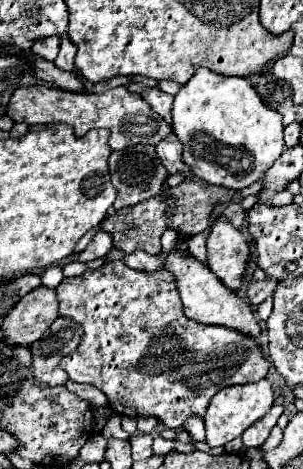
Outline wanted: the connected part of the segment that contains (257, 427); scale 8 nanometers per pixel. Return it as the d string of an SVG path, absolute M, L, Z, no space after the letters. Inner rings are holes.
M274 404L271 410L261 418L257 420L253 426L249 426L245 432L243 432L243 444L247 448L251 446L261 446L263 442L267 440L269 436L269 430L277 424L277 420L284 413L284 406Z

